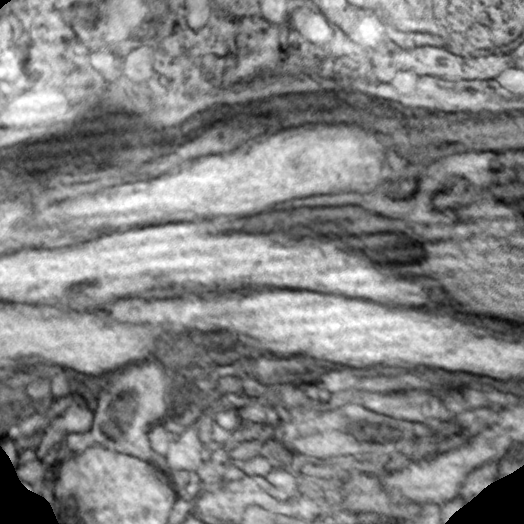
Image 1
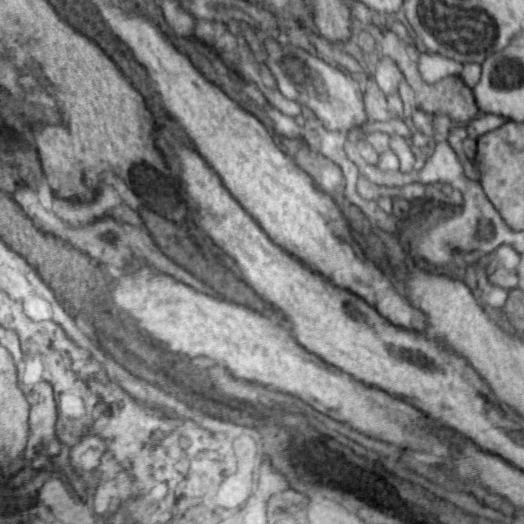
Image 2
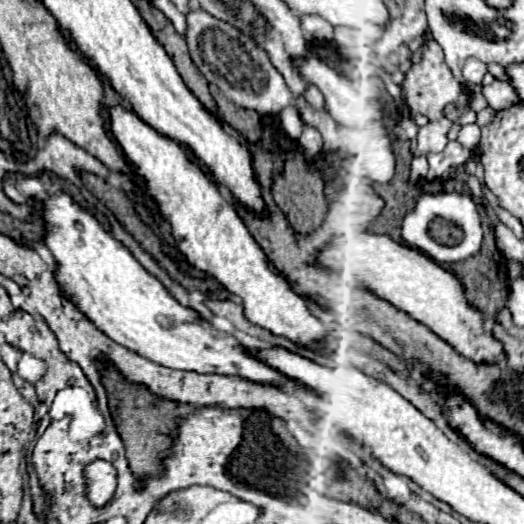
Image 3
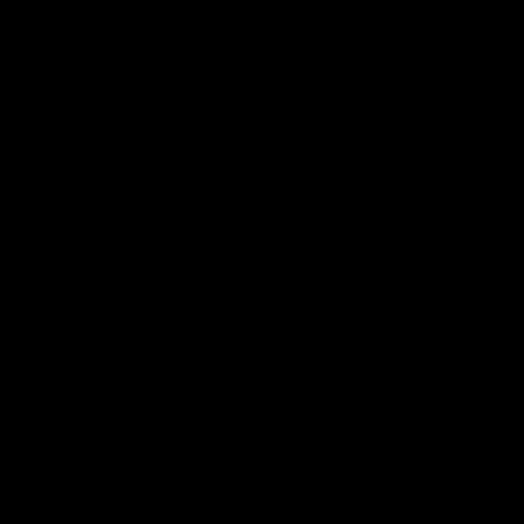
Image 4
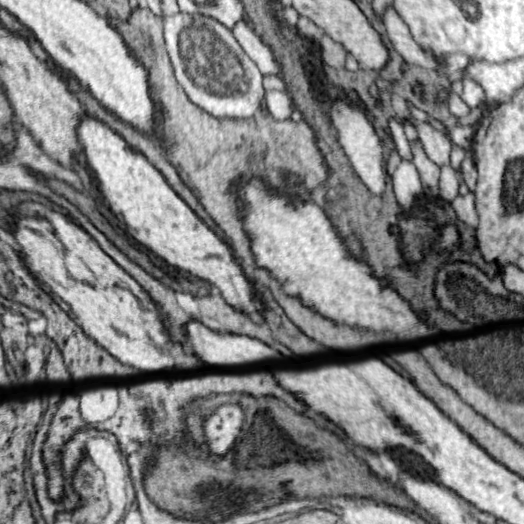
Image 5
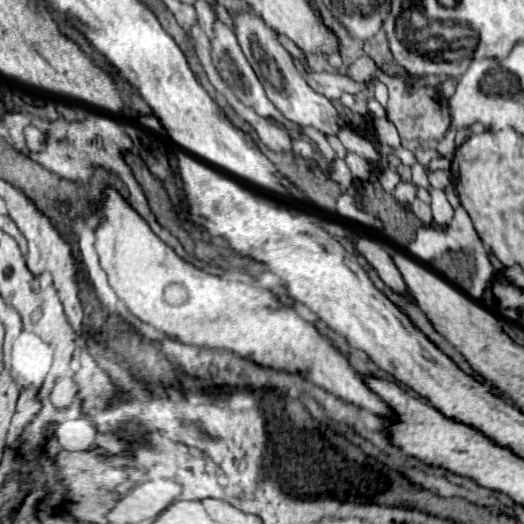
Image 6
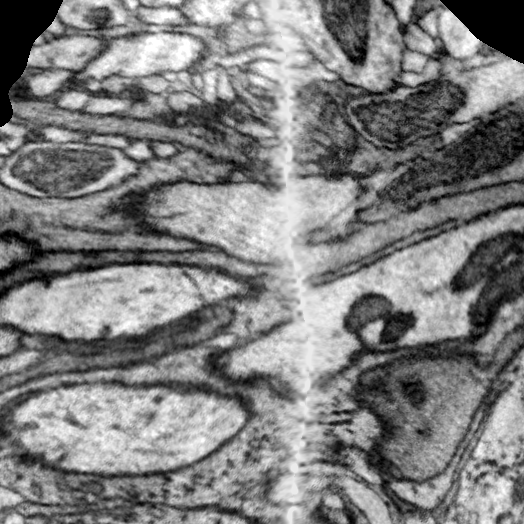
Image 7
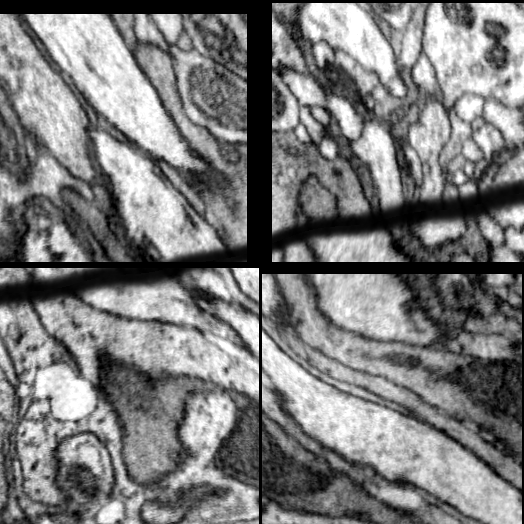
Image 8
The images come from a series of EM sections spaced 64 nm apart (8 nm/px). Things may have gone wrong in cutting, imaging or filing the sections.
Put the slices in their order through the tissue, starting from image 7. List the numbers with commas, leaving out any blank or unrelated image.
7, 5, 8, 3, 6, 1, 2

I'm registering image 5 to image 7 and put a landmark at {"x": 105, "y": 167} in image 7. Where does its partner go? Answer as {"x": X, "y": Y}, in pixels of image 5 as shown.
{"x": 233, "y": 89}

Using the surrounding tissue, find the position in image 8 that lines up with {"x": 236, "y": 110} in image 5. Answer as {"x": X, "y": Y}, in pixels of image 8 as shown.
{"x": 241, "y": 138}

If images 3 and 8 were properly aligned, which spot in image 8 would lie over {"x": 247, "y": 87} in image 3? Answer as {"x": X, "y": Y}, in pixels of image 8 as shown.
{"x": 239, "y": 125}

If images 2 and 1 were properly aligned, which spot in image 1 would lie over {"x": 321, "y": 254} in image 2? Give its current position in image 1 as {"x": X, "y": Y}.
{"x": 222, "y": 306}

